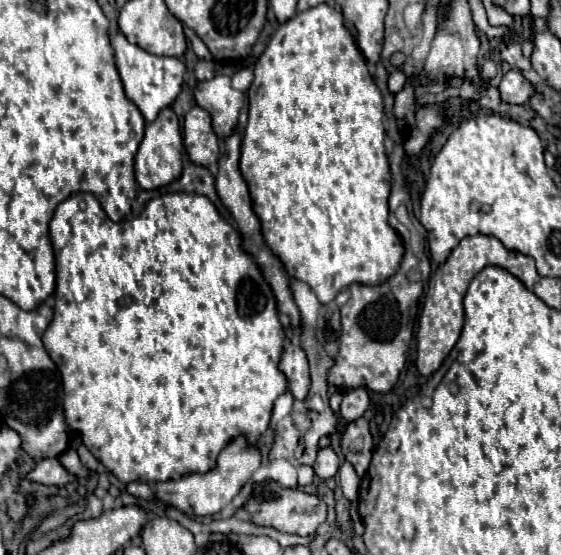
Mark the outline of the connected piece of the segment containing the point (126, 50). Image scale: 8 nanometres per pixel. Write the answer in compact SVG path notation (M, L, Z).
M121 32L111 36L111 46L115 50L115 64L117 64L117 70L119 70L127 98L139 108L139 112L143 114L143 118L147 122L155 120L155 116L163 108L167 108L177 98L177 94L181 92L185 64L179 58L153 56L153 54L145 52L143 48L129 44Z

